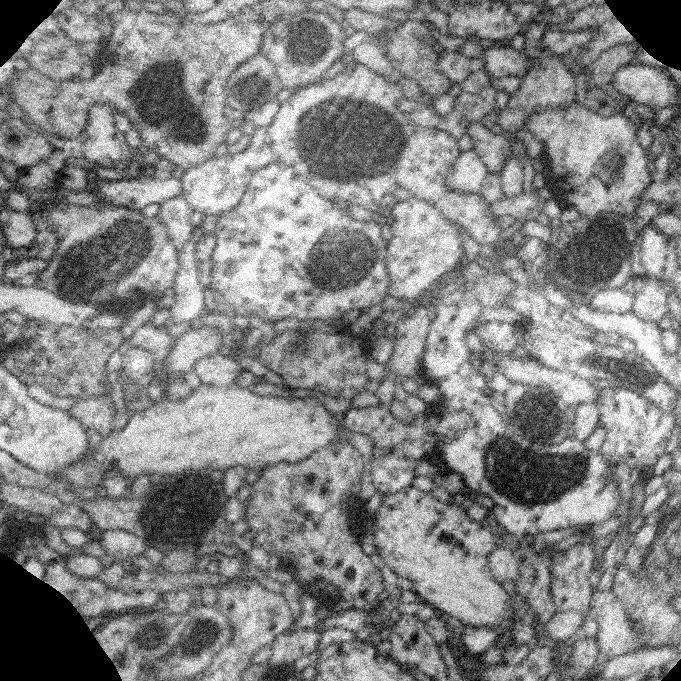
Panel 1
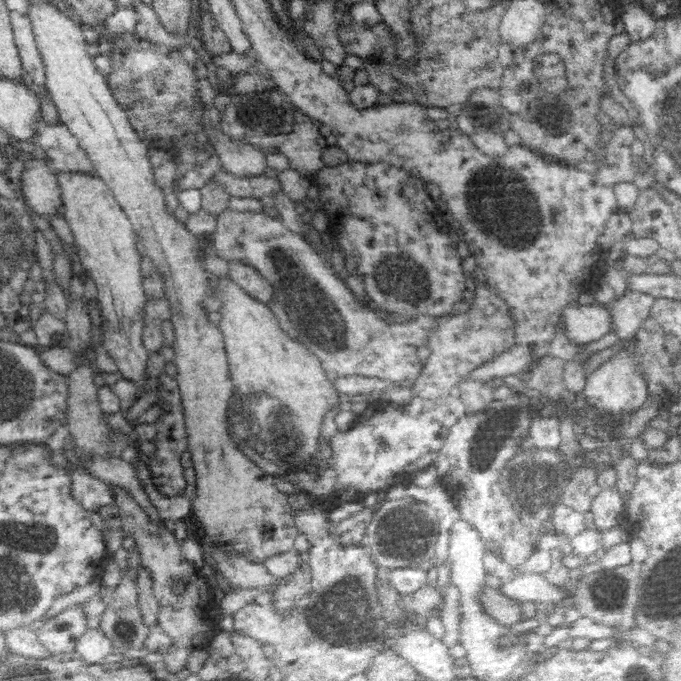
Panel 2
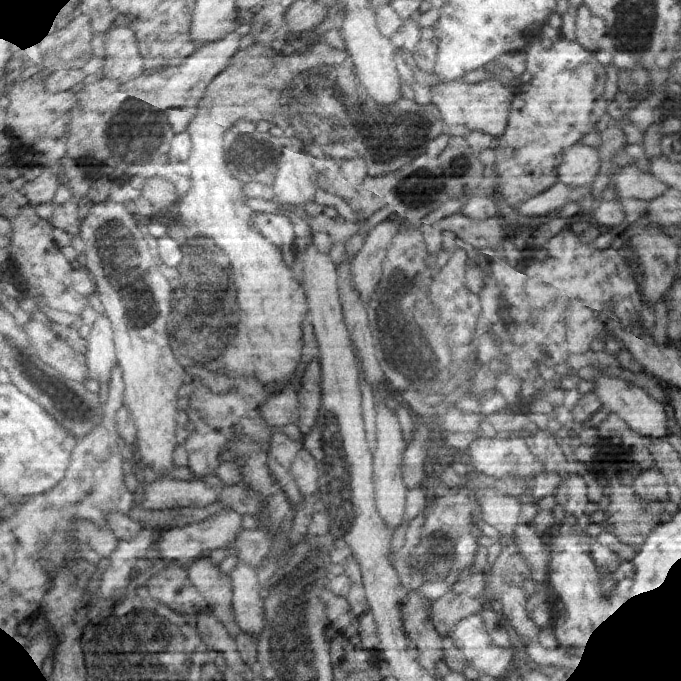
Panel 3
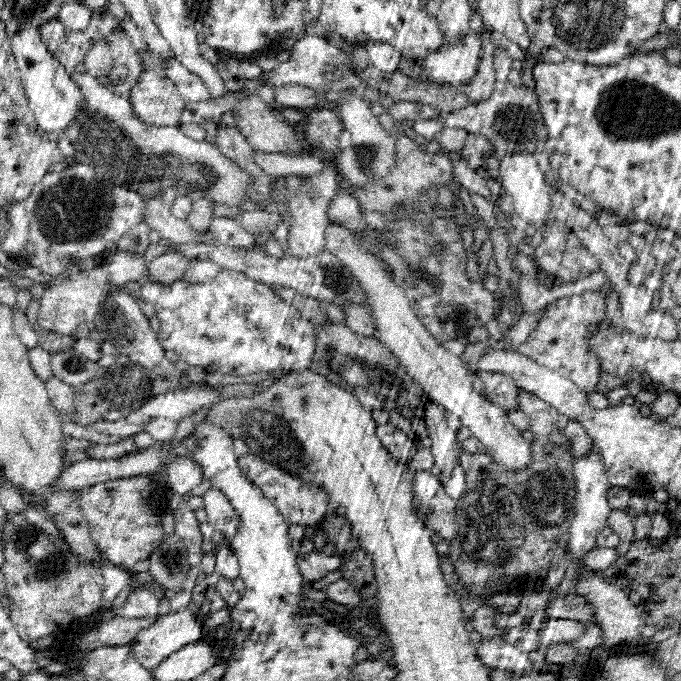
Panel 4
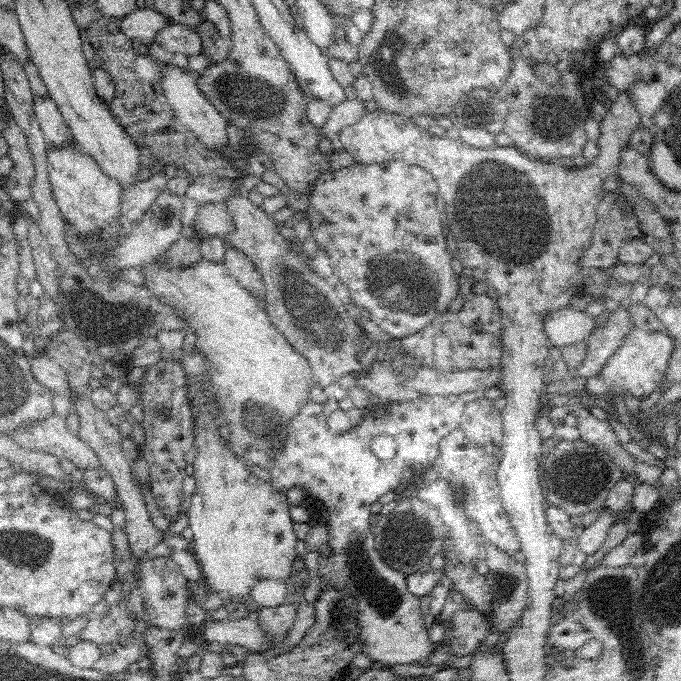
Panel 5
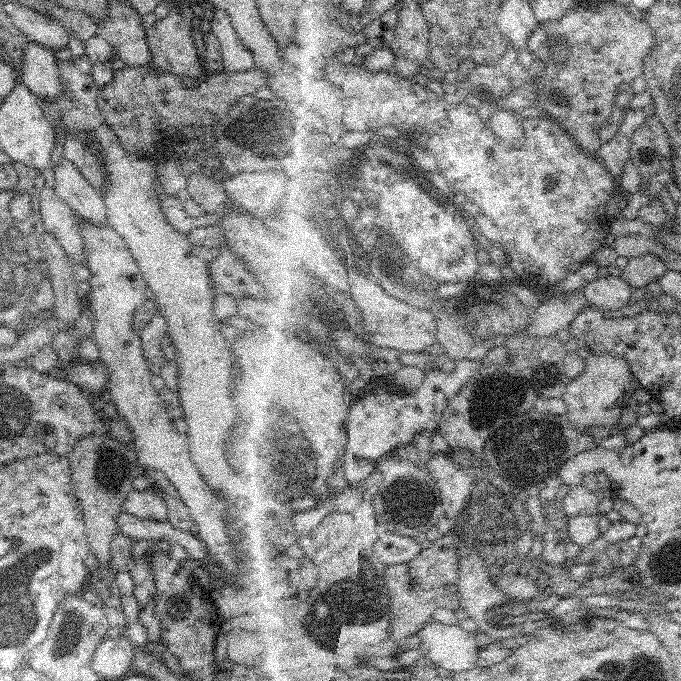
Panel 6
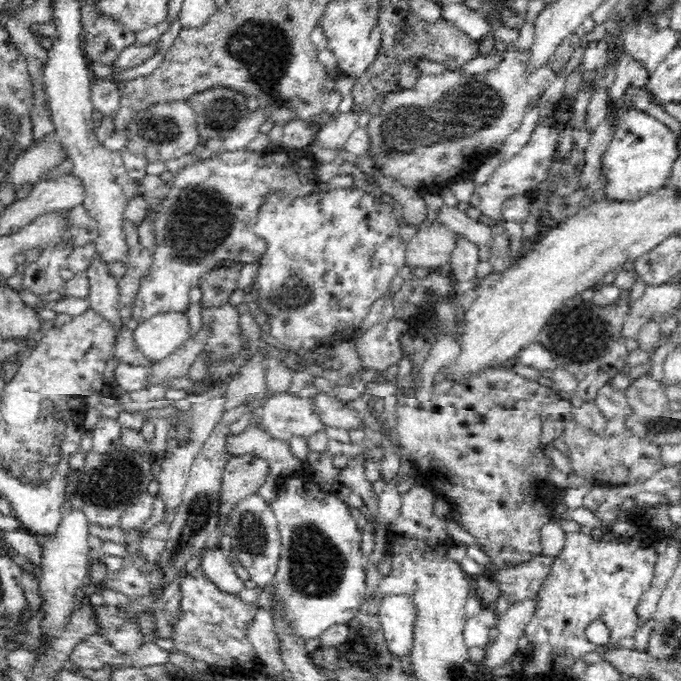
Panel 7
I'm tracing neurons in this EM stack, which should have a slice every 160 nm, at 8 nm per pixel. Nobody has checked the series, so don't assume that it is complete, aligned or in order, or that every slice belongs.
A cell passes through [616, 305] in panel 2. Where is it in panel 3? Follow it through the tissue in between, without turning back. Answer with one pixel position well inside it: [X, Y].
[631, 182]

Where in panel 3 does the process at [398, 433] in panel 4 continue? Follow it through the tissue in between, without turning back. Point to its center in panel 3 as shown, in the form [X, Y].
[276, 228]

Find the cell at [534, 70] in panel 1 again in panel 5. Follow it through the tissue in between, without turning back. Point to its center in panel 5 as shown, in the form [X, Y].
[638, 368]

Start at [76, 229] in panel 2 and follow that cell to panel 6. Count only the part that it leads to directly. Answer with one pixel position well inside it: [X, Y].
[117, 287]

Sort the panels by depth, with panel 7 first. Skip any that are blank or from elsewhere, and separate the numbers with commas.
7, 1, 5, 2, 6, 3, 4

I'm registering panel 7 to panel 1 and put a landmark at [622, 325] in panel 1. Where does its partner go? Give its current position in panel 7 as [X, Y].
[132, 546]

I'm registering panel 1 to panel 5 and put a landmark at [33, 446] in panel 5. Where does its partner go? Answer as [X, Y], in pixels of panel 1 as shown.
[225, 644]

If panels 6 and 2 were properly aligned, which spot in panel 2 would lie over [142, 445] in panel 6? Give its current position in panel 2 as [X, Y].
[143, 420]

